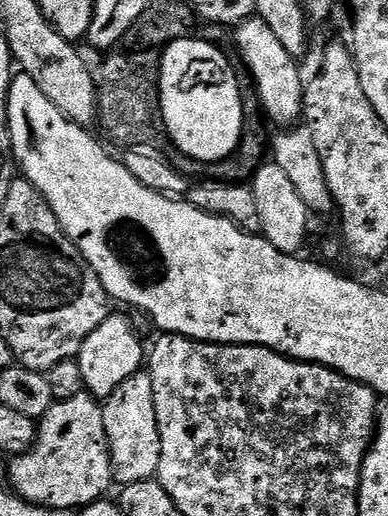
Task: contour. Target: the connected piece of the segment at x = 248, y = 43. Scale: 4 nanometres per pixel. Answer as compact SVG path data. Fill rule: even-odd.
M258 17L246 19L234 28L235 43L239 46L239 55L243 58L245 66L251 70L255 78L255 87L259 90L259 99L267 110L267 115L279 125L291 125L303 114L303 92L305 90L305 79L299 76L299 67L296 56L291 55L277 41L273 29L265 25L265 21Z

